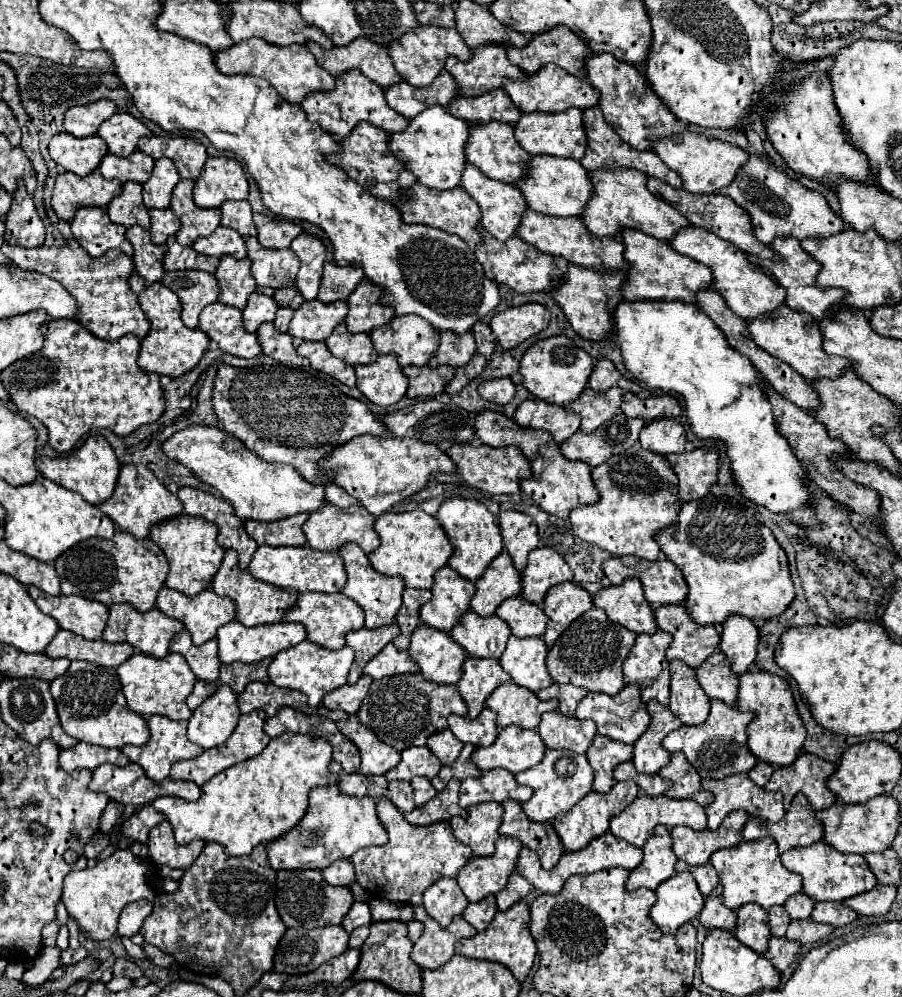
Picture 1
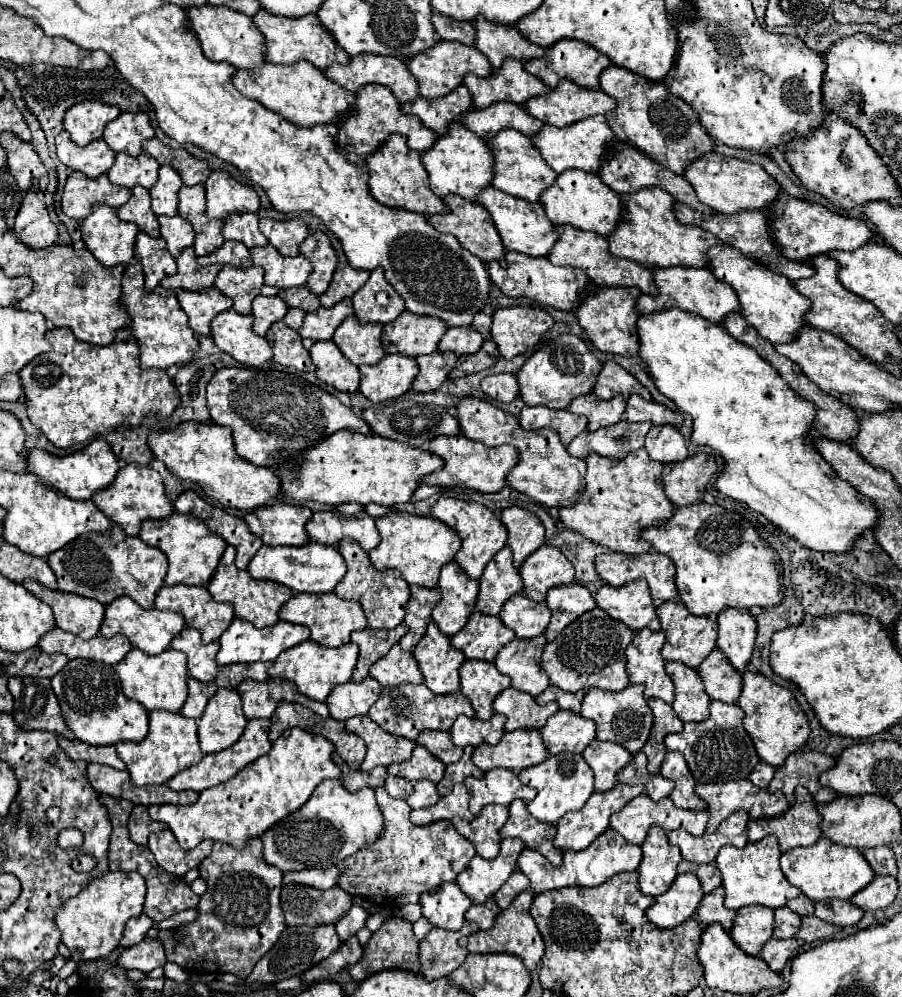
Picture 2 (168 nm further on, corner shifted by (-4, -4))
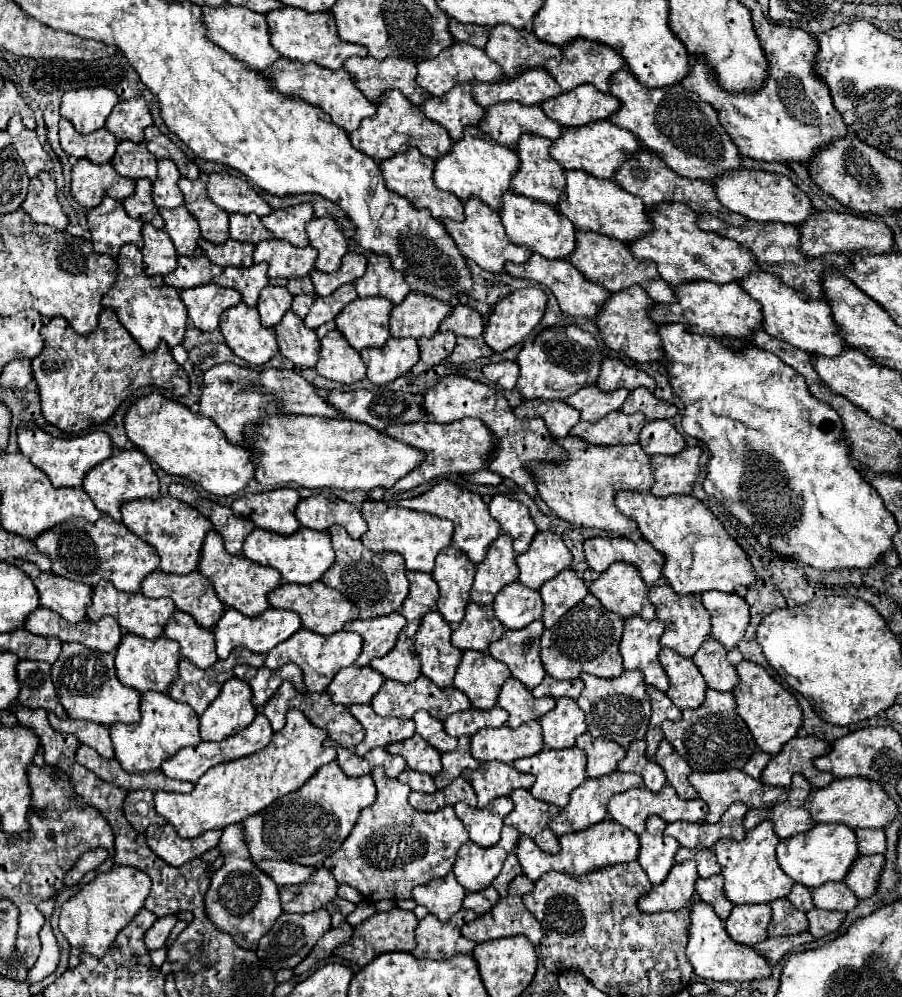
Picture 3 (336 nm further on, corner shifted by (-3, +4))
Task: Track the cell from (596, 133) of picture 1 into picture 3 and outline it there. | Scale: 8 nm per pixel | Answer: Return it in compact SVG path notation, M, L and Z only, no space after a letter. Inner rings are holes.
M640 151L638 155L634 155L632 159L628 159L614 175L614 181L626 189L628 193L632 195L638 195L642 197L644 205L646 207L658 207L662 203L682 203L682 205L688 205L692 211L696 213L710 213L710 215L716 215L720 219L724 219L726 223L732 223L732 225L744 225L744 217L742 215L736 215L732 211L728 211L716 197L716 191L712 187L712 183L708 181L702 181L702 179L688 179L688 177L682 177L678 175L676 171L668 169L666 163L662 159L658 159L658 155L654 155L652 151Z

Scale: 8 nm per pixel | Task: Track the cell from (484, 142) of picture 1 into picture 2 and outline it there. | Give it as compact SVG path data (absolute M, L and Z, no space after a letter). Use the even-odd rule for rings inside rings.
M507 129L507 131L499 131L499 135L495 135L495 139L491 139L489 143L491 143L491 151L495 151L495 179L491 185L497 187L499 191L521 197L525 201L531 203L539 201L539 195L555 181L557 173L545 165L539 151L531 145L531 139L527 139L527 135L519 131Z

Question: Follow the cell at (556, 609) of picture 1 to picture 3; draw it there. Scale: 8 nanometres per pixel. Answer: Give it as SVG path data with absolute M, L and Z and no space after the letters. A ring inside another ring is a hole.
M562 569L554 579L542 585L540 595L544 601L542 623L550 629L570 607L574 607L574 603L588 595L588 587L572 569Z

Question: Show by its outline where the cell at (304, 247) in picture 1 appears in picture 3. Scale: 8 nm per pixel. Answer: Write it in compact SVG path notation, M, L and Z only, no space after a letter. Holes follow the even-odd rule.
M314 217L306 225L310 245L318 249L316 269L322 273L334 273L340 267L342 257L348 251L348 241L340 225L332 217Z

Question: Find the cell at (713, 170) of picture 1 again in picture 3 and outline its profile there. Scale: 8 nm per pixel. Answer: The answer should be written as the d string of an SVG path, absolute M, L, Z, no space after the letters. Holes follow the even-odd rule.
M734 171L732 175L724 175L722 179L716 179L714 189L718 193L718 201L734 211L744 215L750 221L758 223L786 223L786 225L802 225L814 211L810 197L800 191L788 177L778 173L766 173L766 171Z

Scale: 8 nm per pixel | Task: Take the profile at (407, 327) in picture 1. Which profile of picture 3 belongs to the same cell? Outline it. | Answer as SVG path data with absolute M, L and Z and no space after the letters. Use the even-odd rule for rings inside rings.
M410 291L406 299L390 311L390 335L414 339L432 337L438 331L440 321L444 321L450 311L450 303Z

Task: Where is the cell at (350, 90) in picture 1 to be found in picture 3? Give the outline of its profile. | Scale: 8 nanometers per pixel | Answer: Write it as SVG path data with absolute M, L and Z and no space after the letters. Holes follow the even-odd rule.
M388 91L382 97L382 103L378 103L378 113L370 119L364 119L360 123L360 127L350 133L350 141L358 151L366 153L376 163L390 159L398 153L406 153L412 145L420 147L422 155L426 155L430 159L438 159L438 157L446 155L452 147L452 139L450 139L448 131L442 125L430 121L418 107L408 103L400 91Z

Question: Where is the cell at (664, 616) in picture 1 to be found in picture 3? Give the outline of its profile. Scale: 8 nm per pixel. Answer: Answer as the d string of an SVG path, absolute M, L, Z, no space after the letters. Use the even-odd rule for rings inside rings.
M652 585L648 591L652 605L656 607L656 617L666 623L666 631L660 637L660 645L674 649L682 657L692 657L704 639L710 635L710 615L702 607L698 595L678 595L670 585Z

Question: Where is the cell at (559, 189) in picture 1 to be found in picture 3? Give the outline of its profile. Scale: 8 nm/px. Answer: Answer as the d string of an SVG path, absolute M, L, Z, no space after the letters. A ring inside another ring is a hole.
M584 171L566 173L566 191L562 201L558 203L558 209L574 223L576 229L602 233L622 243L634 243L652 231L650 211L644 211L644 203L640 197L624 191L610 179L594 179Z

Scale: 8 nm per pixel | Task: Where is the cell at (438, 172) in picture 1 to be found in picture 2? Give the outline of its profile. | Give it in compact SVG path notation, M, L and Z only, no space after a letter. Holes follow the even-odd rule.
M459 121L451 123L447 135L439 135L437 141L431 145L431 149L421 153L421 161L429 173L431 191L437 197L459 195L463 199L475 201L479 191L491 185L493 179L493 157L487 147L487 141L479 139L479 135L463 127Z

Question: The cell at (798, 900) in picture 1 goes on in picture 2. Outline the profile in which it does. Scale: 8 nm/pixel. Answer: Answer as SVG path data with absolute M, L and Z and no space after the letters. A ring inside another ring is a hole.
M799 895L799 897L791 899L791 901L787 903L787 907L789 907L791 911L799 913L801 917L805 917L805 915L813 915L813 901L807 899L805 895Z

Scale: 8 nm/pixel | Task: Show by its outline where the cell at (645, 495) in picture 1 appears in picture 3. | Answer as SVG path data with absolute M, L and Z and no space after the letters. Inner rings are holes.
M576 437L554 439L566 451L566 459L552 463L540 461L530 463L526 469L536 481L538 495L542 501L564 521L580 527L598 527L610 535L630 535L636 531L636 523L626 519L614 505L614 493L618 489L650 491L654 475L650 469L650 455L640 445L616 445L616 447L594 447Z

